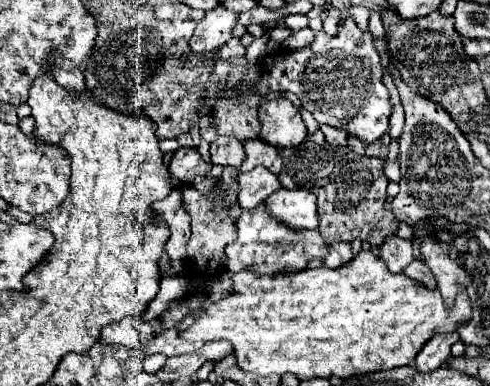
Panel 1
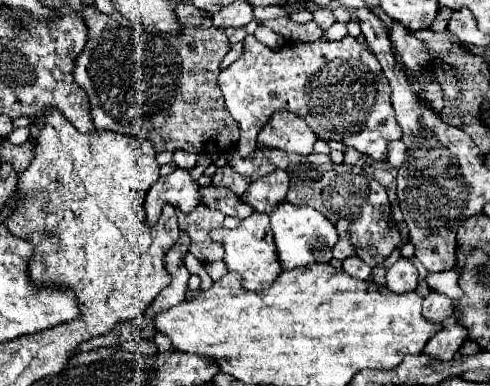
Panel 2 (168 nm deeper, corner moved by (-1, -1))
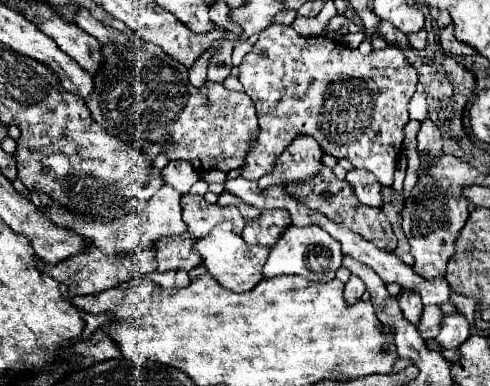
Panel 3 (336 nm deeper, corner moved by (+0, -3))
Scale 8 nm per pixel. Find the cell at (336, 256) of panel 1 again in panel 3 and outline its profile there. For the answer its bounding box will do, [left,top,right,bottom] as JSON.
[345,276,365,304]

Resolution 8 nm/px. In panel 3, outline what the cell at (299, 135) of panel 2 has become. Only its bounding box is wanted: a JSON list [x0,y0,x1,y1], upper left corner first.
[259,136,323,190]

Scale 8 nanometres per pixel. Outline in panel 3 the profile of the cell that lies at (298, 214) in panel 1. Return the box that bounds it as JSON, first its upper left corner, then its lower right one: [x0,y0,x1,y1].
[263,226,343,282]

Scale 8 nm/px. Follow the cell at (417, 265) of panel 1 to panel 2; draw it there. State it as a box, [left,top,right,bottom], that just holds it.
[422,290,452,322]

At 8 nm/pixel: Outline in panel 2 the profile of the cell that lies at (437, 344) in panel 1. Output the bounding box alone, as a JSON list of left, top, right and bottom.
[422,318,466,360]

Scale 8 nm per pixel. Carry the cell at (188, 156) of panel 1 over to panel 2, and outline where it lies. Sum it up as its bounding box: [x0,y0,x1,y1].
[144,168,200,224]

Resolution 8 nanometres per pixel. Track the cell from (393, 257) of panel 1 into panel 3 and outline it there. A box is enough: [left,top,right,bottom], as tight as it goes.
[397,290,423,326]

